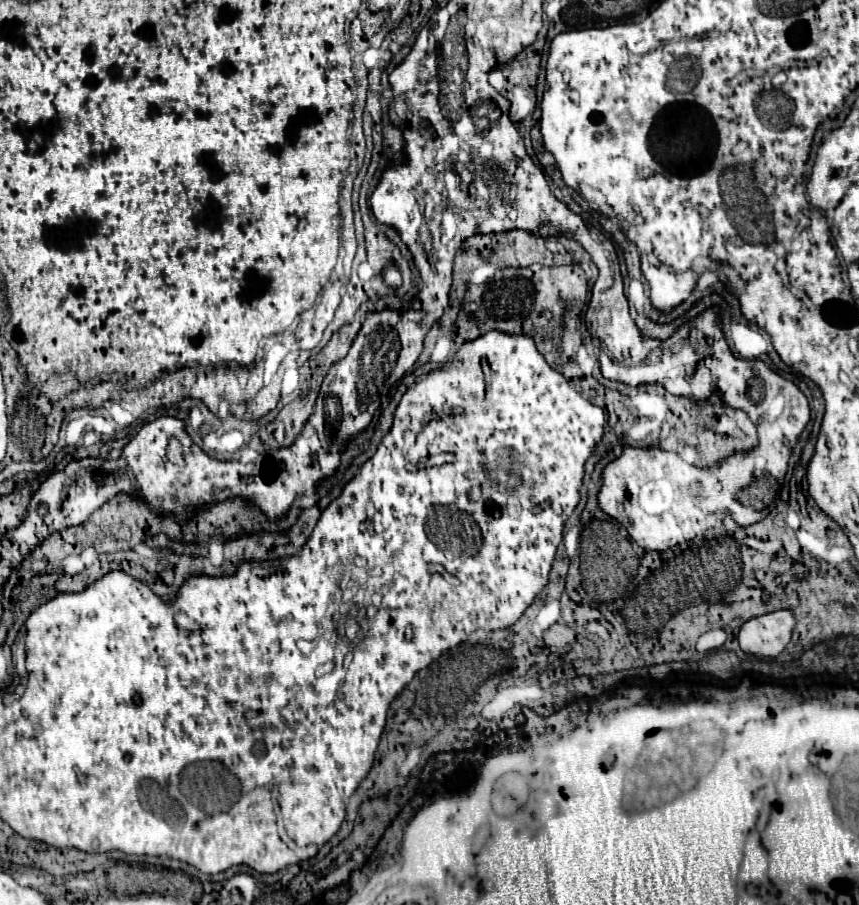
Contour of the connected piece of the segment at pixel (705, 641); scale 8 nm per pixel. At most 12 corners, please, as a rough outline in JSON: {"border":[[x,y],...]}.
{"border":[[723,629],[707,631],[698,638],[696,649],[707,653],[719,649],[727,639]]}

